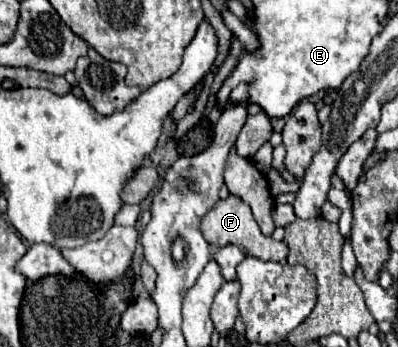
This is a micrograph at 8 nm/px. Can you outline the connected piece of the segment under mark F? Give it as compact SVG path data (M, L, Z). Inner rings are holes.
M229 194L225 200L219 200L201 220L201 232L205 236L205 240L219 248L219 246L225 246L225 244L235 244L237 248L241 248L247 256L255 256L259 260L273 260L273 262L285 262L287 254L289 254L289 248L285 242L277 242L273 240L271 236L265 236L257 222L253 220L251 216L251 208L249 204L245 204L239 196L233 196Z

